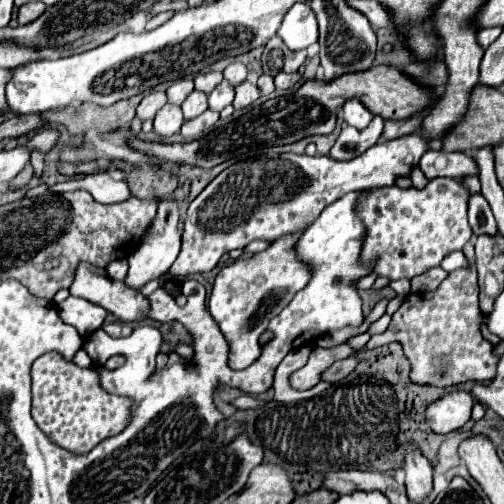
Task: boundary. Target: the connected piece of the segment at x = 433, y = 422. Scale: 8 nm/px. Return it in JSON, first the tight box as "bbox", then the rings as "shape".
{"bbox":[428,392,474,434],"shape":[[[452,392],[450,396],[428,406],[428,426],[436,434],[450,434],[454,430],[460,430],[470,420],[472,406],[474,398],[468,392]]]}

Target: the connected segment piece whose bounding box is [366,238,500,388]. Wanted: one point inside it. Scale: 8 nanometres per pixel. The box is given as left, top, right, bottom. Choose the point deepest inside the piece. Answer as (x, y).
(440, 332)

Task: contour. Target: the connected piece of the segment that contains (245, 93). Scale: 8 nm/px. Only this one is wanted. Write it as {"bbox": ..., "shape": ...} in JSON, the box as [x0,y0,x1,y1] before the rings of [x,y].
{"bbox":[234,80,260,110],"shape":[[[244,80],[242,84],[238,84],[238,86],[236,86],[234,108],[236,108],[236,110],[246,108],[246,106],[250,106],[254,100],[258,100],[258,96],[260,96],[258,86],[256,86],[252,80]]]}

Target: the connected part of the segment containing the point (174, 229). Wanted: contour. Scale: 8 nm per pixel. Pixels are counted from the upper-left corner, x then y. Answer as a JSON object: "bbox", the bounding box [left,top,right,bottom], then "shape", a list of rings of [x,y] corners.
{"bbox":[124,198,182,290],"shape":[[[156,198],[158,200],[158,212],[156,218],[152,220],[150,228],[146,230],[144,238],[140,240],[140,244],[136,246],[136,250],[128,256],[130,262],[130,270],[128,276],[124,280],[126,286],[138,290],[142,288],[146,282],[154,280],[154,278],[162,278],[168,268],[174,264],[178,252],[180,252],[180,244],[182,244],[182,230],[180,230],[180,212],[178,212],[178,204],[172,198]]]}

